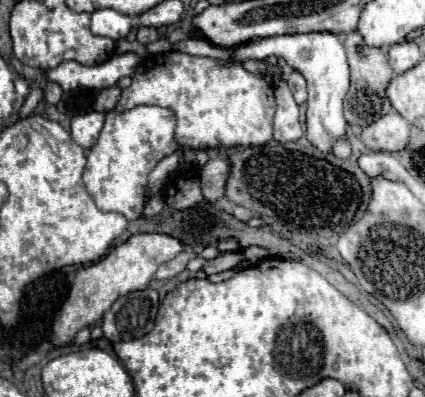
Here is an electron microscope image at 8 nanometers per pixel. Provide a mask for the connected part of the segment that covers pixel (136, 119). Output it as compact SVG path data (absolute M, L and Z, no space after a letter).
M135 106L127 112L109 112L97 144L89 150L83 182L95 204L103 212L119 212L127 220L143 214L145 186L149 172L157 162L173 154L179 146L173 138L175 114L159 106Z

